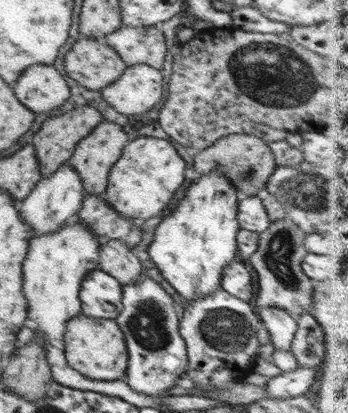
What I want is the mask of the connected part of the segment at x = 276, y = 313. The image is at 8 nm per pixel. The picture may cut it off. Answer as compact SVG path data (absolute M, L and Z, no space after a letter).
M256 307L256 311L274 350L290 350L290 342L296 331L295 317L278 307Z

